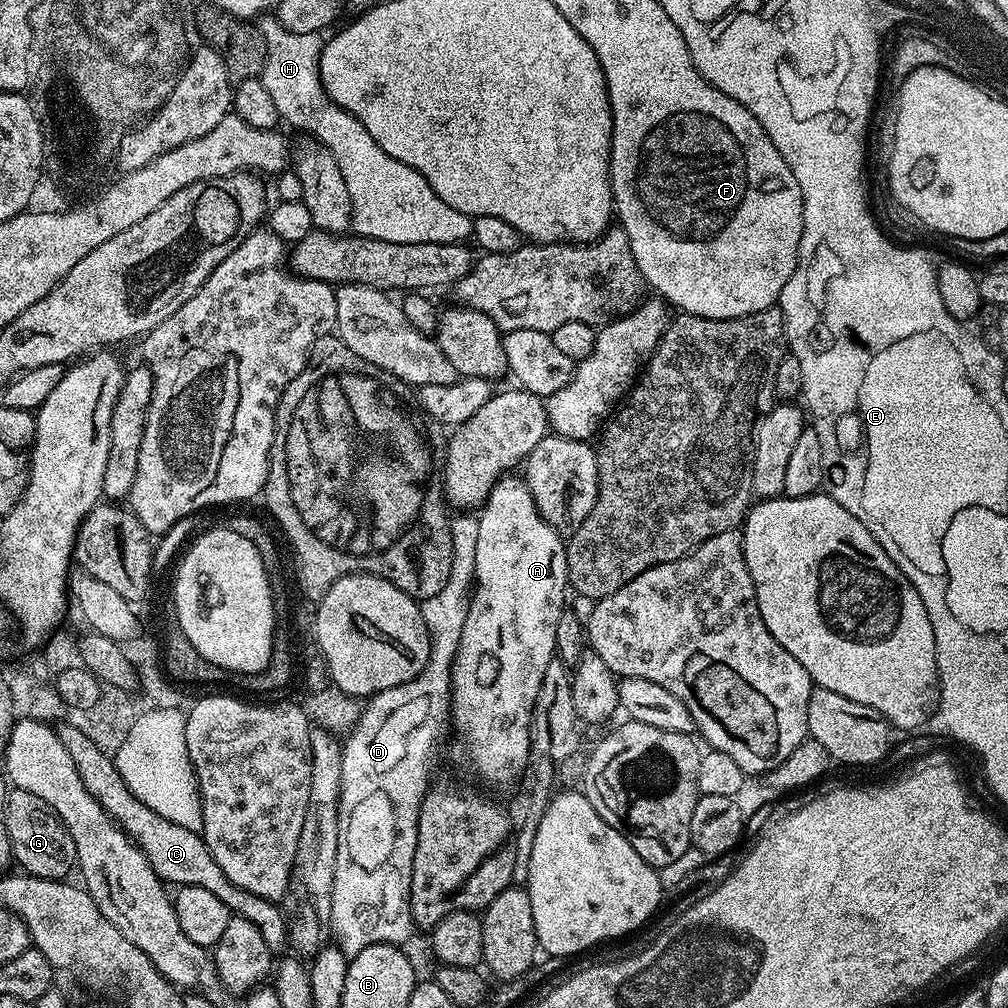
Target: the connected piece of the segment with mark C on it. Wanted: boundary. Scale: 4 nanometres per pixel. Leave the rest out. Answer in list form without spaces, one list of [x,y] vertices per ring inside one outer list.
[[[64,722],[59,725],[58,731],[70,758],[74,758],[86,790],[90,790],[90,794],[98,798],[98,802],[115,818],[120,829],[146,854],[158,879],[168,886],[200,884],[202,890],[210,890],[210,894],[214,894],[218,902],[225,904],[232,916],[241,916],[254,922],[273,954],[289,951],[290,924],[286,916],[284,920],[283,914],[280,913],[281,905],[277,901],[258,898],[258,894],[250,894],[250,890],[234,886],[234,882],[226,878],[222,866],[214,862],[214,854],[210,854],[200,832],[191,832],[186,830],[186,826],[178,826],[178,822],[162,818],[162,814],[154,814],[154,810],[150,810],[150,806],[143,804],[126,786],[122,774],[118,774],[115,759],[109,753],[100,750],[94,742],[90,742],[86,735],[74,726]]]

